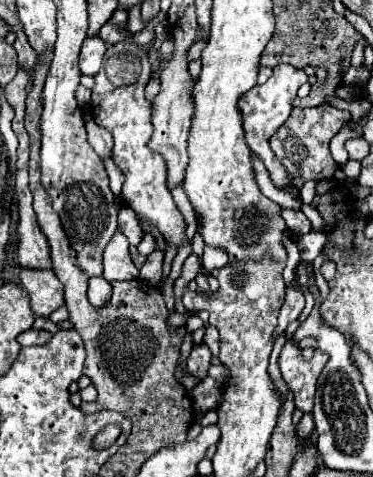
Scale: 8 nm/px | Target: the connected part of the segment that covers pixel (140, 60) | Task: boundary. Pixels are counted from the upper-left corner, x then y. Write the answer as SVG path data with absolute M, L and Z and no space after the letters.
M118 42L110 46L108 52L104 54L102 70L94 76L96 84L92 88L92 114L94 122L98 126L104 126L114 138L112 158L126 178L120 192L122 204L132 208L140 222L154 226L164 242L180 250L190 244L186 236L186 220L180 214L178 206L174 204L172 194L166 186L166 164L162 156L146 146L152 134L152 124L150 124L152 104L144 98L144 86L148 84L150 74L152 68L144 48L128 42Z

